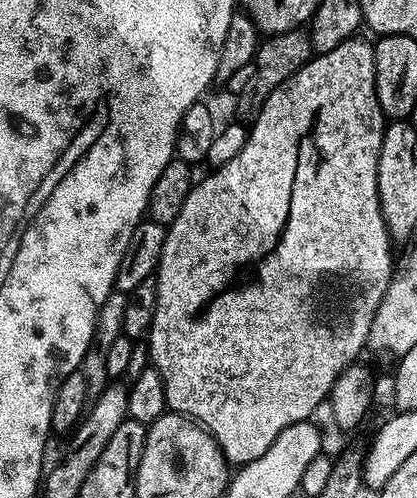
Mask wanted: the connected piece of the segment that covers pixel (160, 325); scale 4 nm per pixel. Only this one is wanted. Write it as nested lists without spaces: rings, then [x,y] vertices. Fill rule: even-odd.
[[[353,38],[342,42],[342,46],[334,46],[334,50],[322,52],[313,55],[312,59],[288,79],[287,84],[278,85],[273,92],[261,103],[260,113],[258,118],[248,128],[248,137],[242,146],[242,150],[238,150],[235,158],[230,158],[230,162],[226,162],[226,166],[209,171],[208,177],[204,181],[193,183],[190,194],[186,198],[186,202],[182,202],[182,210],[178,210],[178,218],[174,218],[174,222],[167,225],[164,234],[164,245],[162,246],[162,254],[160,262],[156,265],[154,279],[156,281],[156,293],[158,294],[158,302],[156,303],[156,313],[152,319],[152,327],[150,335],[147,337],[146,343],[152,347],[151,363],[160,372],[160,377],[164,383],[166,390],[166,402],[171,411],[180,413],[181,416],[189,417],[196,421],[197,424],[207,428],[208,433],[216,439],[221,452],[224,454],[224,459],[229,465],[241,466],[249,464],[254,458],[258,458],[258,454],[266,454],[266,450],[270,450],[270,442],[274,442],[274,438],[278,438],[282,434],[282,430],[286,430],[286,426],[294,426],[298,422],[315,417],[316,407],[320,403],[322,405],[329,399],[332,387],[335,380],[339,378],[339,374],[343,372],[349,365],[357,363],[360,351],[365,351],[368,335],[370,334],[370,326],[374,322],[374,314],[378,310],[378,306],[382,302],[382,298],[386,294],[388,285],[394,279],[394,271],[392,272],[392,247],[393,241],[388,234],[388,227],[384,224],[384,215],[380,209],[380,195],[378,194],[378,158],[382,150],[382,138],[384,137],[384,129],[386,127],[386,117],[380,103],[378,102],[378,94],[376,93],[376,59],[372,53],[373,45],[367,44],[361,38]]]

